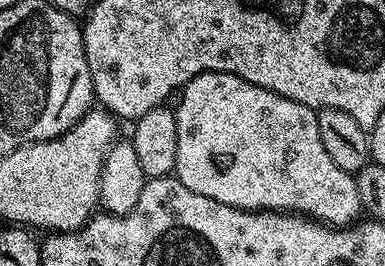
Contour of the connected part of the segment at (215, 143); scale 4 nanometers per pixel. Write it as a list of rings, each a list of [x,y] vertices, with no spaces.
[[[208,70],[195,76],[180,91],[181,103],[175,106],[177,116],[177,131],[179,132],[179,148],[177,149],[177,168],[175,177],[179,179],[191,192],[199,192],[199,196],[211,196],[211,200],[219,200],[219,204],[227,204],[231,208],[251,210],[254,212],[296,212],[298,215],[313,219],[334,228],[348,228],[362,217],[363,209],[359,200],[358,188],[354,175],[348,174],[343,168],[331,160],[327,148],[323,148],[323,140],[319,140],[319,120],[317,110],[311,106],[304,106],[290,98],[279,96],[267,88],[259,88],[247,80],[227,72]]]

